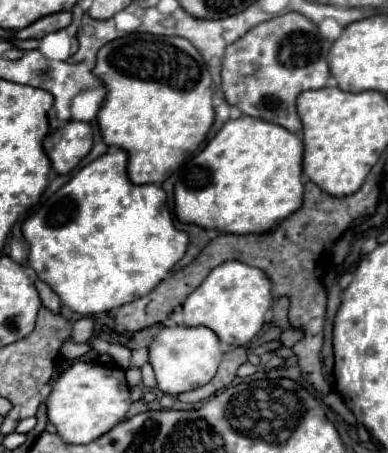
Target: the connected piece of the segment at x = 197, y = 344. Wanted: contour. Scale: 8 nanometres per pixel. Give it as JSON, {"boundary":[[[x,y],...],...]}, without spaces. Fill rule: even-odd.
{"boundary":[[[163,327],[149,341],[149,363],[153,365],[157,387],[167,395],[179,395],[207,385],[221,363],[223,351],[217,335],[209,327]]]}

